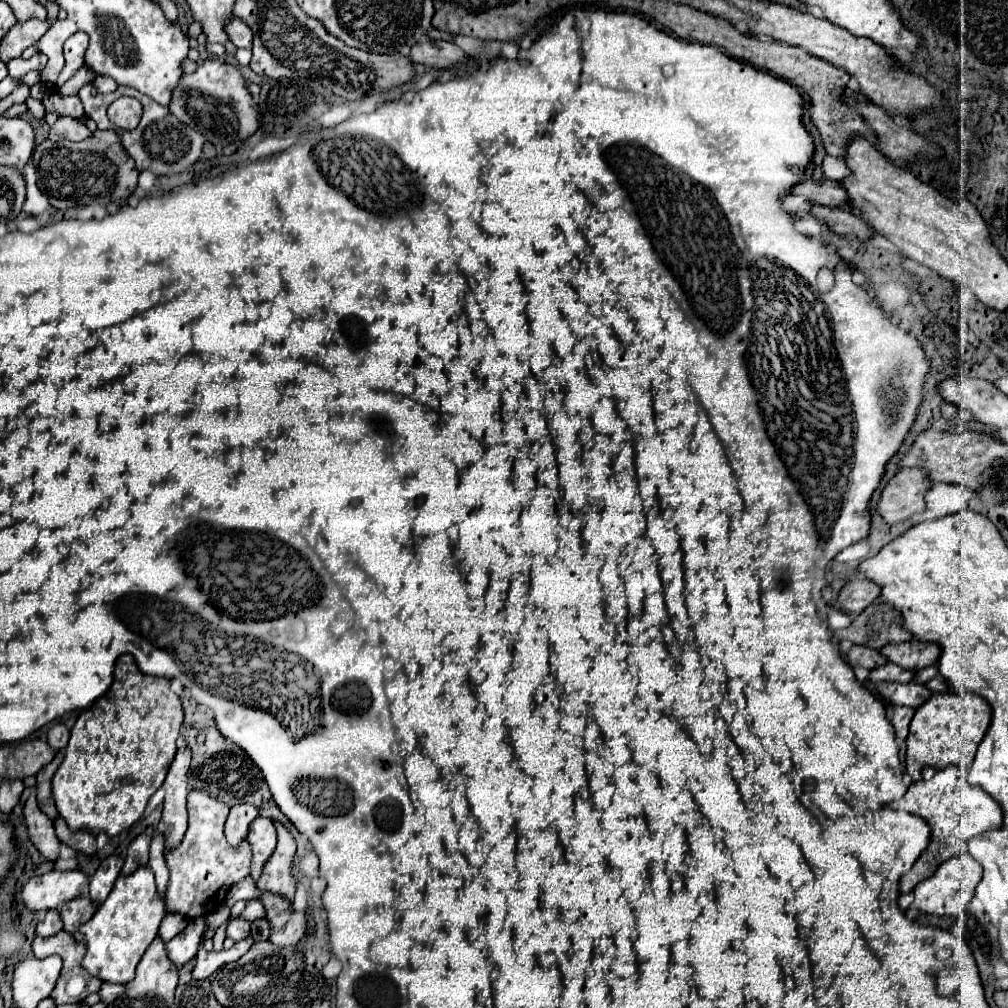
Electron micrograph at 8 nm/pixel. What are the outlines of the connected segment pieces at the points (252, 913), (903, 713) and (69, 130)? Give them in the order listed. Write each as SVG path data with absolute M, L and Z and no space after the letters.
M248 900L248 906L242 912L242 918L250 920L250 922L256 920L256 918L264 918L264 906L258 900Z
M908 706L892 708L892 724L896 728L896 736L902 740L908 736L908 722L912 720L912 714L914 714L914 708L908 708Z
M60 118L52 128L50 128L50 138L54 142L60 142L60 140L72 140L72 142L82 142L86 140L88 136L92 136L92 132L80 124L78 120L74 118Z

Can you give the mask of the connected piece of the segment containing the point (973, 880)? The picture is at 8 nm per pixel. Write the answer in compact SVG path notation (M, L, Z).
M968 852L956 854L950 860L942 862L940 868L932 874L932 878L926 878L914 888L916 900L912 902L912 908L918 908L920 912L926 912L926 914L936 914L936 916L956 916L960 912L966 912L980 880L982 880L980 864Z

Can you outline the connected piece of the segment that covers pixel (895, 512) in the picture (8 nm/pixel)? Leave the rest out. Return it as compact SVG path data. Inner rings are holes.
M900 468L886 484L878 500L878 514L884 522L894 524L910 518L914 512L924 512L924 492L930 486L926 472L918 468Z

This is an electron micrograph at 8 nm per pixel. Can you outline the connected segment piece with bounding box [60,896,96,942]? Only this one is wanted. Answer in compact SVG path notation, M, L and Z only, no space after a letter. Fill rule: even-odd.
M78 896L76 900L70 900L60 906L60 916L64 922L64 930L68 930L78 942L84 942L84 934L80 932L80 926L92 918L94 904L86 896Z

